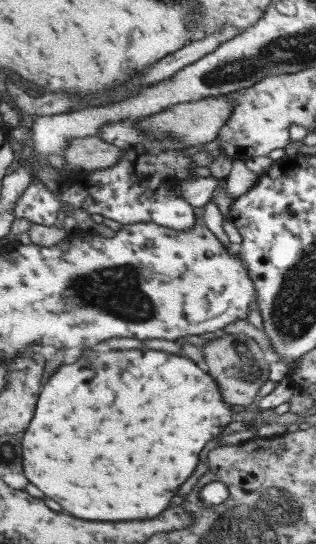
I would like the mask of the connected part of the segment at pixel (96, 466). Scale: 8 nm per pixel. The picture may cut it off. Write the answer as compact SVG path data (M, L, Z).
M110 350L110 352L88 352L84 354L78 362L68 364L60 368L50 382L44 384L42 396L38 400L38 412L34 416L34 424L26 430L24 436L24 468L26 476L30 478L32 484L42 488L46 496L54 498L60 502L70 514L84 518L84 520L146 520L146 518L156 518L160 516L172 498L178 494L180 486L196 472L202 450L213 438L218 438L224 430L228 429L228 424L234 421L232 410L221 393L220 385L208 372L204 372L196 362L184 356L174 356L168 352L158 352L158 350Z

